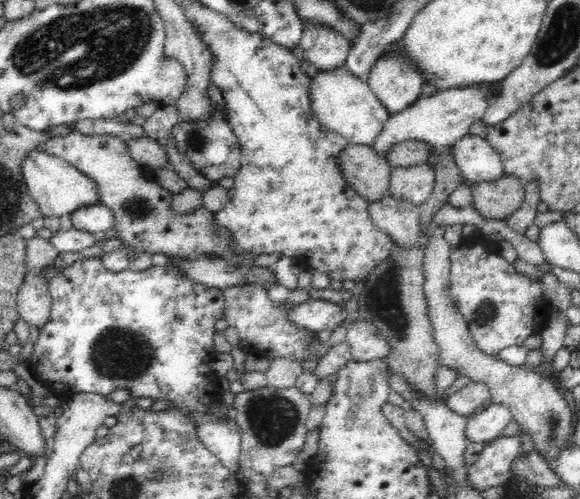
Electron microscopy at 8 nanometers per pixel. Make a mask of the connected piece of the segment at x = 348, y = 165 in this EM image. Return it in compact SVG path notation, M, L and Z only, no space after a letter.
M350 145L336 157L349 185L366 201L374 203L390 196L388 185L392 167L371 146Z

